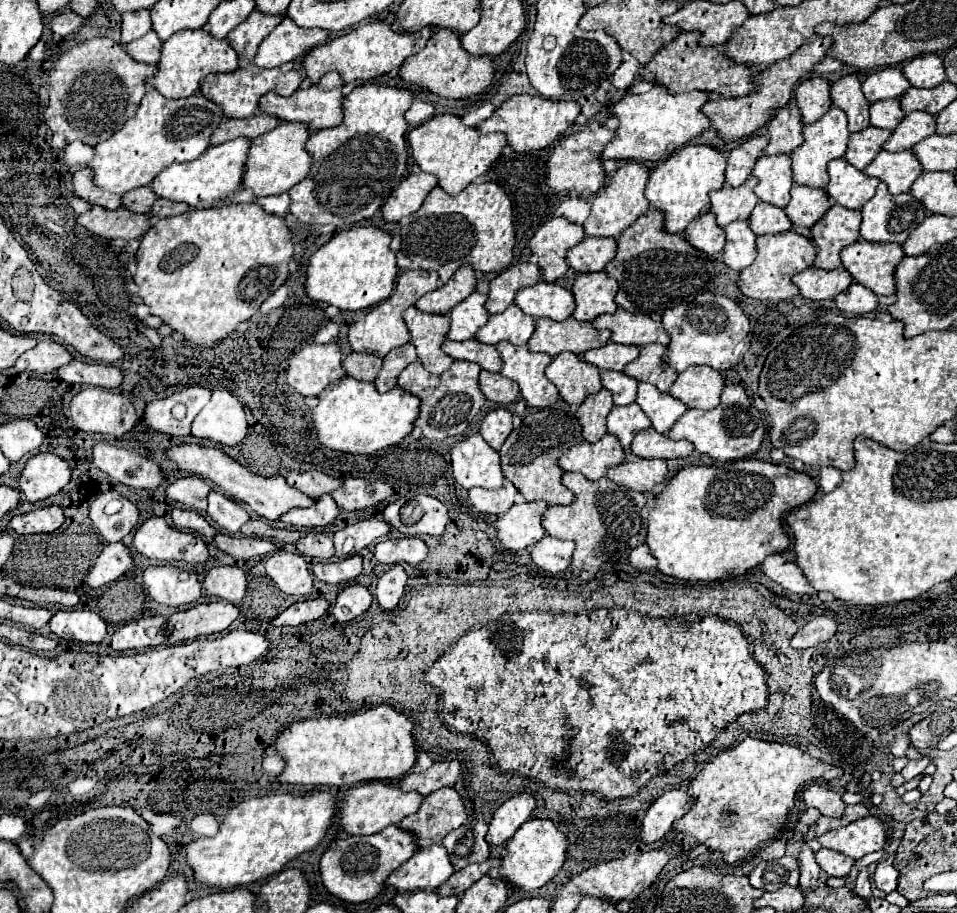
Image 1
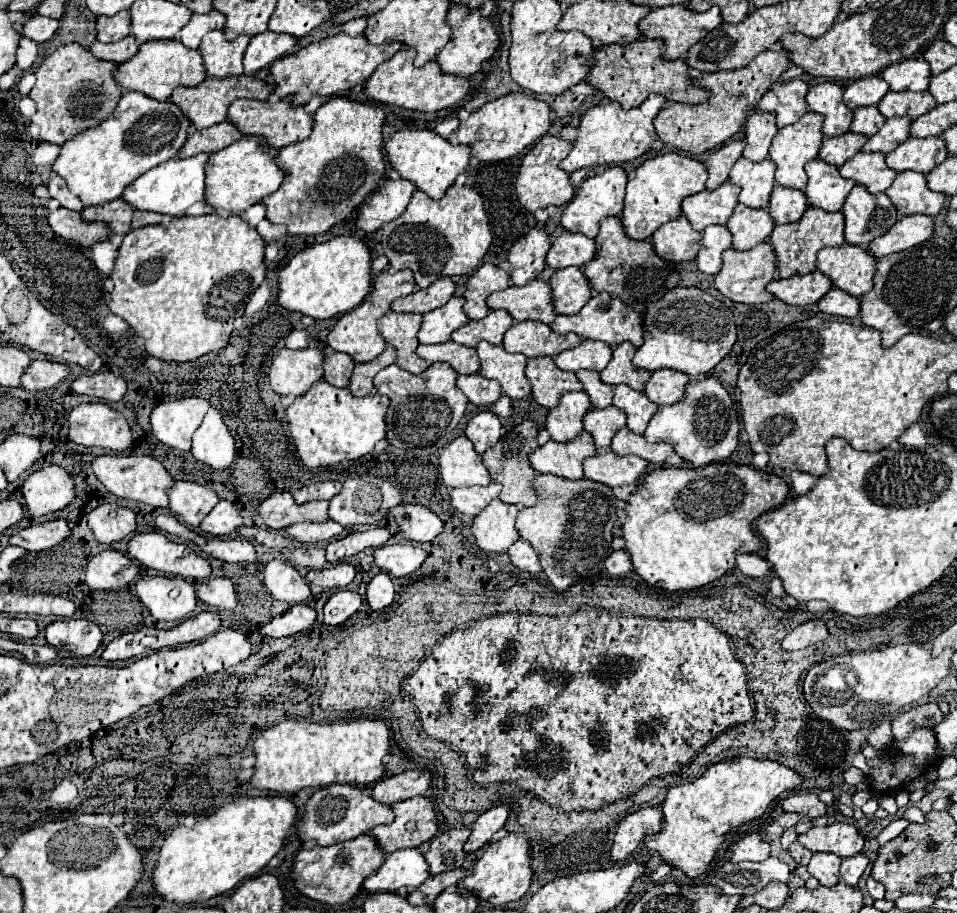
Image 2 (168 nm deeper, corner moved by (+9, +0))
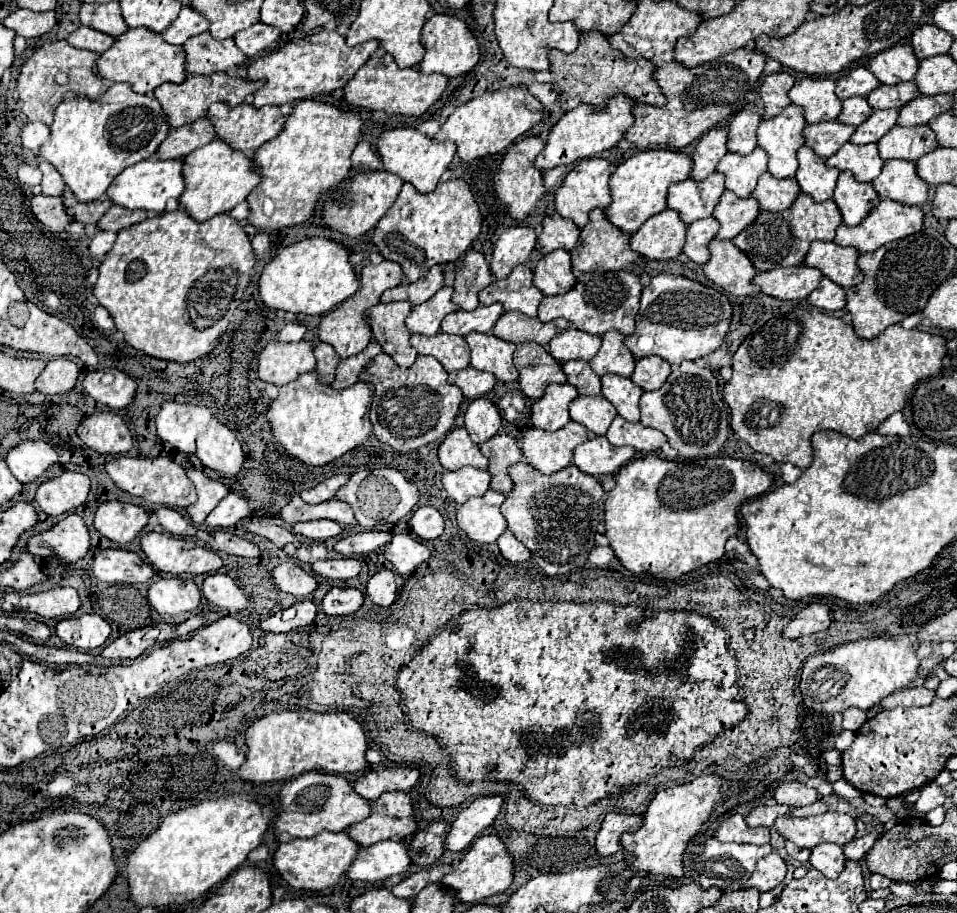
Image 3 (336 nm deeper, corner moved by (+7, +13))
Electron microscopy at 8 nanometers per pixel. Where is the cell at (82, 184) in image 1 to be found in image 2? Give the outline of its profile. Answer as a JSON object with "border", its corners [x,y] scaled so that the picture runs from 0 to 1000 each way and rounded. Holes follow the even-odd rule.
{"border":[[[53,189],[53,198],[51,198],[51,214],[55,218],[60,218],[64,222],[64,227],[70,227],[70,229],[76,229],[76,231],[87,231],[87,222],[83,216],[78,216],[72,207],[70,207],[70,200],[66,194],[62,194],[60,189]]]}

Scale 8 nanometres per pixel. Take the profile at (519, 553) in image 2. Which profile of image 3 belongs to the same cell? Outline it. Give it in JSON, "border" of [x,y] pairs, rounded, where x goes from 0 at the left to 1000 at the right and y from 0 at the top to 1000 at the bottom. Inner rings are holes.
{"border":[[[528,581],[519,589],[519,598],[521,598],[524,609],[532,616],[549,616],[555,609],[553,602],[549,602],[549,598],[544,598],[544,594],[540,594],[540,589],[536,589],[536,585],[532,585],[532,581]]]}

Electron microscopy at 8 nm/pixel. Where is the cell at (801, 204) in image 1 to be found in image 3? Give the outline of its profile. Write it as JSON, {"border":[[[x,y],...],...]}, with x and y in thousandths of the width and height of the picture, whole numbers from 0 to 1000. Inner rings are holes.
{"border":[[[795,191],[795,195],[791,197],[789,208],[785,210],[785,217],[791,217],[793,228],[795,230],[804,230],[804,232],[816,232],[822,226],[829,223],[829,217],[833,217],[837,208],[833,206],[831,195],[820,195],[820,197],[812,197],[806,191]]]}

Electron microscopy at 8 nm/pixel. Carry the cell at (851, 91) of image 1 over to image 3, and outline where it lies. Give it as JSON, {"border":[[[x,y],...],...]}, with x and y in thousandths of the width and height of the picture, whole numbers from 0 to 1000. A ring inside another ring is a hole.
{"border":[[[839,85],[822,105],[827,114],[839,118],[843,136],[875,131],[879,123],[879,110],[873,105],[873,90],[864,85]]]}

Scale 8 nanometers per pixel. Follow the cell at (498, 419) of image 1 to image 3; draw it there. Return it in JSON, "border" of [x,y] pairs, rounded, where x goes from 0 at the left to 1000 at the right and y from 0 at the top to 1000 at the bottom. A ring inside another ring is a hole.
{"border":[[[498,436],[490,442],[486,451],[486,469],[496,486],[505,486],[524,469],[521,449],[509,436]]]}

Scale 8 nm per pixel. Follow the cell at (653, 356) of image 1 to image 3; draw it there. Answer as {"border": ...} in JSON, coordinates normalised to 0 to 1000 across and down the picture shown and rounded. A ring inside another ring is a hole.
{"border":[[[636,361],[628,368],[630,377],[622,392],[615,394],[615,401],[622,410],[647,410],[647,412],[659,412],[664,392],[651,377],[651,366],[645,366],[645,361]]]}

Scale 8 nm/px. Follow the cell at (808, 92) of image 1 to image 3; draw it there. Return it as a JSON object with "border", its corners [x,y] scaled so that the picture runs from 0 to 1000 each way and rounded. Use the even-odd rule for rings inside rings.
{"border":[[[812,79],[812,81],[804,81],[801,85],[797,85],[795,96],[793,96],[797,116],[799,116],[797,129],[808,129],[820,116],[824,116],[822,101],[827,99],[829,92],[831,92],[831,85],[822,79]]]}

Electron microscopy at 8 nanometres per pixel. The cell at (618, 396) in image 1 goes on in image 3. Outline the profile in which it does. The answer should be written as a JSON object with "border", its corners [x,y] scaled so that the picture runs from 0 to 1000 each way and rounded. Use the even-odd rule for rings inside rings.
{"border":[[[595,394],[586,399],[592,418],[603,425],[605,432],[611,434],[624,434],[628,432],[628,414],[615,405],[615,399],[611,394]]]}

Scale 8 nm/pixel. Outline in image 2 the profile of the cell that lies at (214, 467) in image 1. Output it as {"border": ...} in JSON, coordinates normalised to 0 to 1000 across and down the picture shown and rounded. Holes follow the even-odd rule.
{"border":[[[285,536],[279,547],[269,553],[269,562],[281,579],[296,579],[304,573],[312,571],[338,571],[342,568],[342,549],[325,549],[325,551],[308,551],[302,538]]]}

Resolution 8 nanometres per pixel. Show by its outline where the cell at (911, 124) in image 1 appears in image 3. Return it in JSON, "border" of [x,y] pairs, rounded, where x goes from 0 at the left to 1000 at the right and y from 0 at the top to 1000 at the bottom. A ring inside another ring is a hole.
{"border":[[[914,120],[902,136],[898,136],[889,149],[891,158],[918,156],[937,131],[937,120]]]}

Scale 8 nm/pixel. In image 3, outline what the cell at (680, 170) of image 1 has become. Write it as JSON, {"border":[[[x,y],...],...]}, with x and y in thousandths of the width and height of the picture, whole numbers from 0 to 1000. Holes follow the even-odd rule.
{"border":[[[672,164],[653,175],[651,180],[645,182],[645,186],[636,195],[636,206],[638,206],[638,223],[632,230],[634,241],[651,252],[651,254],[666,254],[668,248],[689,234],[691,230],[697,228],[697,208],[705,199],[714,199],[720,195],[722,177],[720,171],[705,166],[705,164]]]}

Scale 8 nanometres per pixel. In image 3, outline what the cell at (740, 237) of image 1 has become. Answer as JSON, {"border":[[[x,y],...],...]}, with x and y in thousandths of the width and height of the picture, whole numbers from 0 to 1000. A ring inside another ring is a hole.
{"border":[[[743,237],[720,245],[720,248],[718,248],[718,258],[716,258],[714,278],[718,278],[718,283],[724,285],[726,289],[735,291],[735,289],[741,285],[739,267],[741,267],[741,263],[747,261],[749,252],[751,252],[749,241],[745,241]]]}

